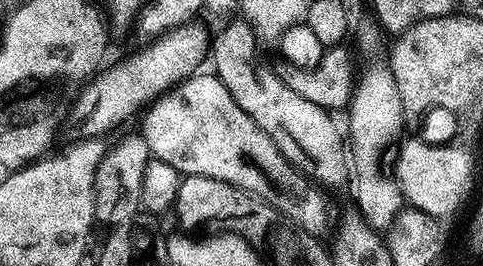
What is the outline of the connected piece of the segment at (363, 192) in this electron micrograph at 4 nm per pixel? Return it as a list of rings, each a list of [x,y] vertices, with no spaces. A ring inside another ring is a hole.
[[[388,62],[373,63],[365,72],[360,72],[347,108],[349,131],[347,127],[347,155],[351,160],[351,179],[353,195],[361,217],[378,233],[388,232],[393,218],[403,206],[400,186],[385,168],[385,158],[389,155],[389,146],[402,138],[401,119],[403,112],[399,101],[399,89]]]

